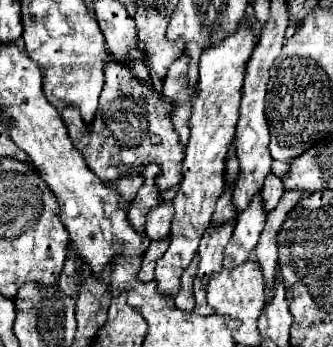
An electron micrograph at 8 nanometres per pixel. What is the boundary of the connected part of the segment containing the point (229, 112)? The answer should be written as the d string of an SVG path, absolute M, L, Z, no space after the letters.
M244 16L236 28L236 32L228 34L222 42L210 44L204 48L200 56L200 80L198 92L194 96L192 116L190 116L190 140L186 146L184 158L184 178L180 182L180 190L174 196L174 220L170 230L170 248L158 260L156 280L158 288L164 294L174 296L180 290L180 276L192 262L198 252L198 242L204 230L210 224L212 212L216 208L216 200L224 194L226 186L226 158L234 140L238 108L242 98L242 84L246 74L246 64L258 44L256 34L250 28L248 18Z

